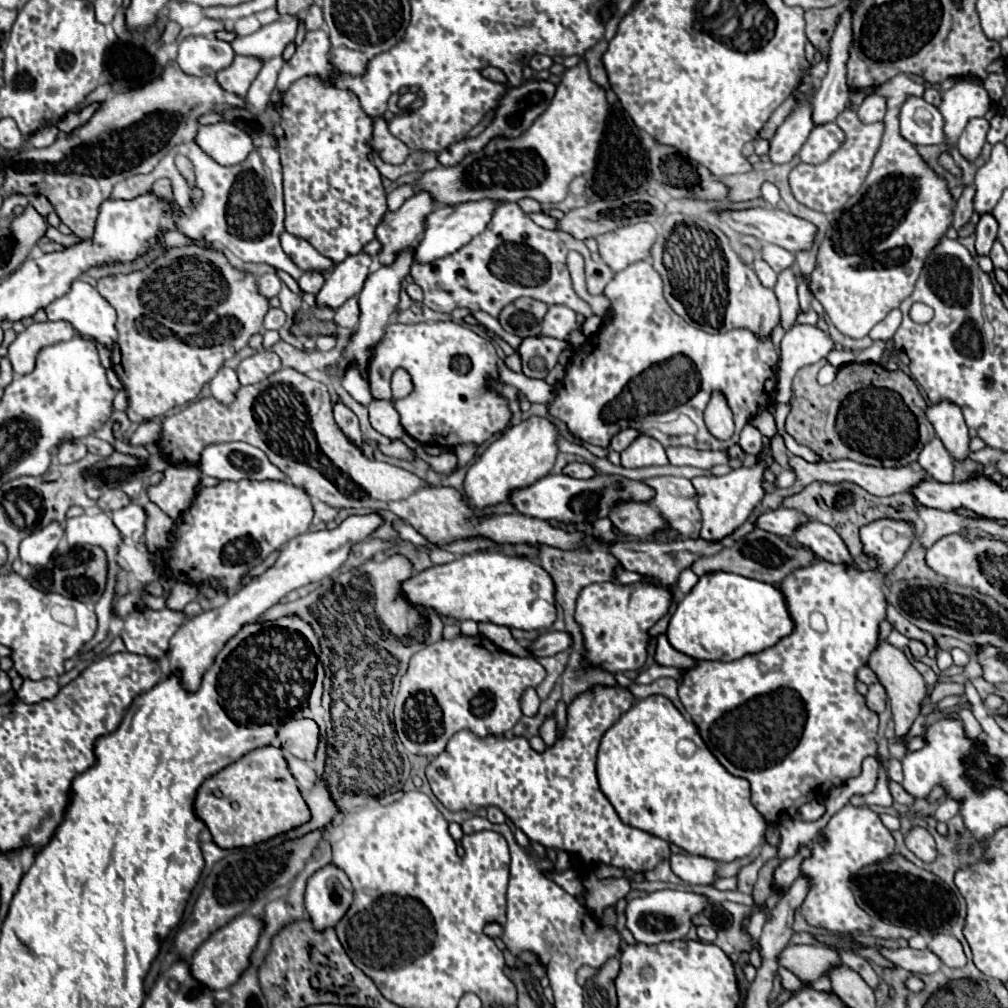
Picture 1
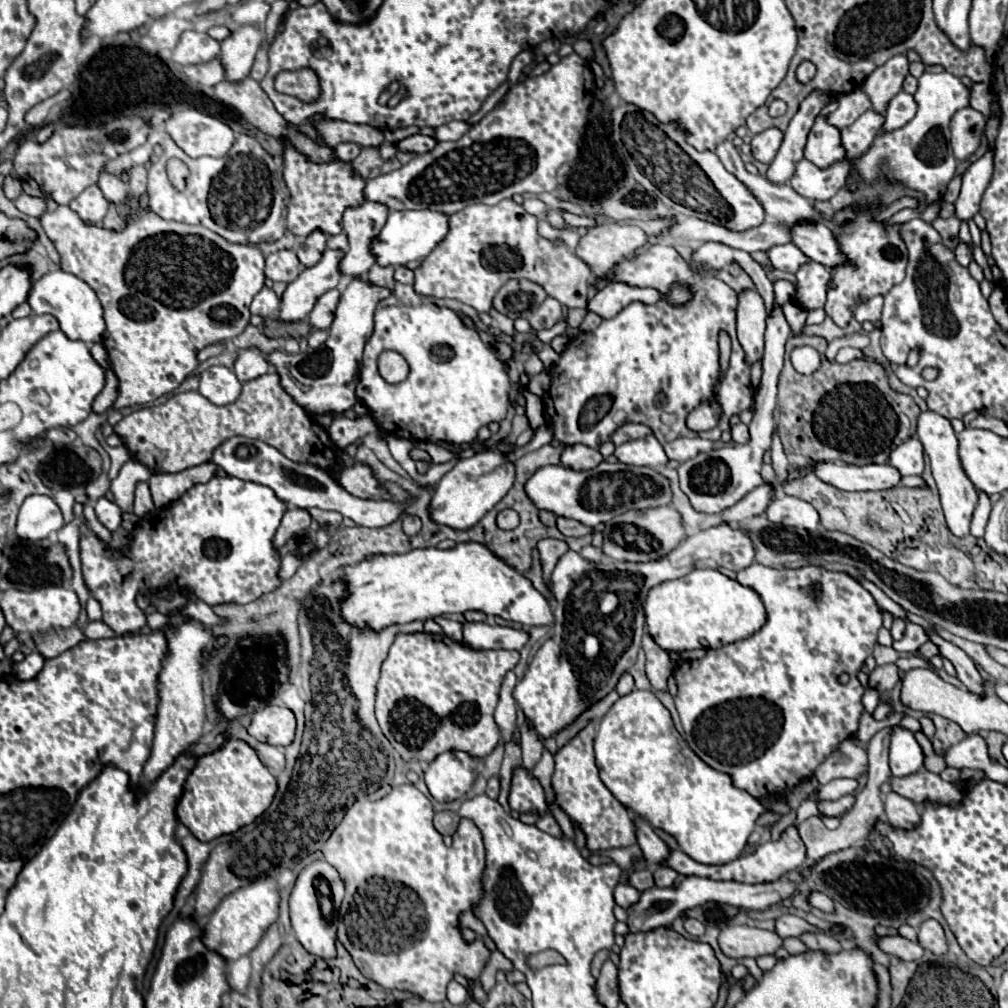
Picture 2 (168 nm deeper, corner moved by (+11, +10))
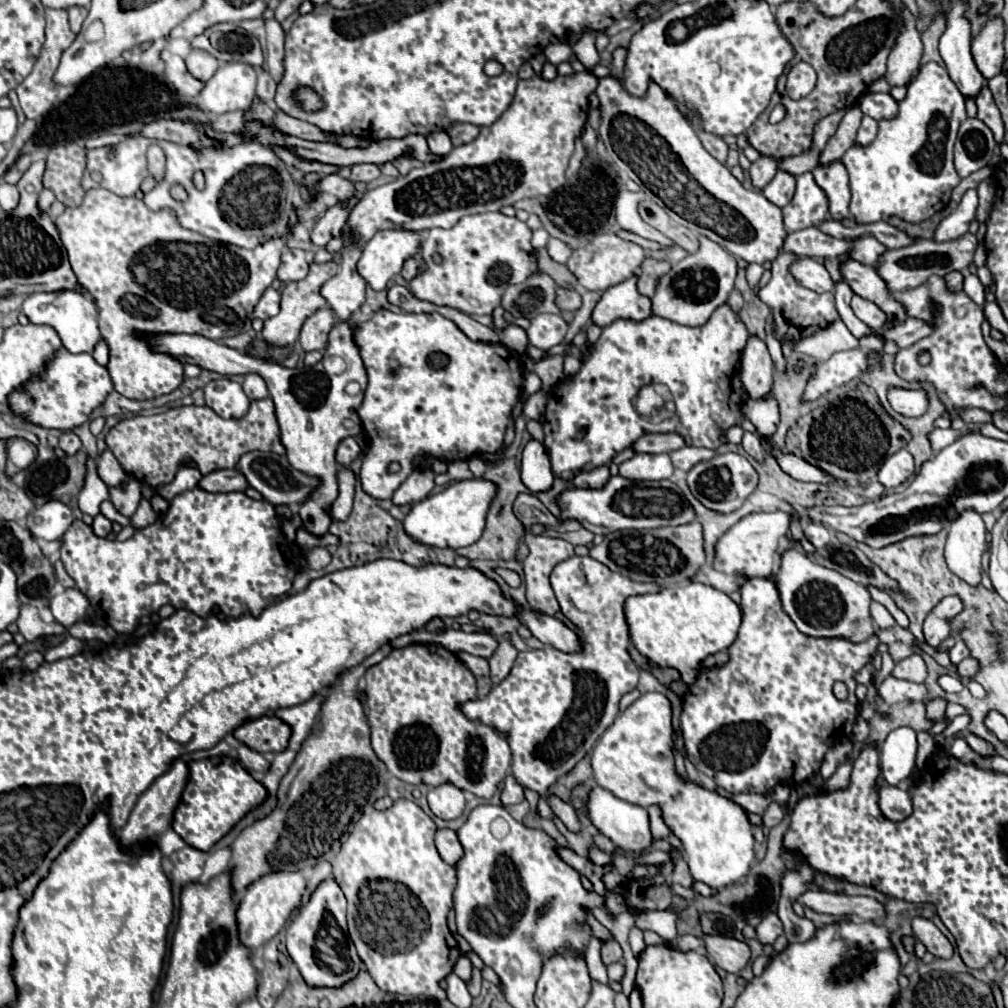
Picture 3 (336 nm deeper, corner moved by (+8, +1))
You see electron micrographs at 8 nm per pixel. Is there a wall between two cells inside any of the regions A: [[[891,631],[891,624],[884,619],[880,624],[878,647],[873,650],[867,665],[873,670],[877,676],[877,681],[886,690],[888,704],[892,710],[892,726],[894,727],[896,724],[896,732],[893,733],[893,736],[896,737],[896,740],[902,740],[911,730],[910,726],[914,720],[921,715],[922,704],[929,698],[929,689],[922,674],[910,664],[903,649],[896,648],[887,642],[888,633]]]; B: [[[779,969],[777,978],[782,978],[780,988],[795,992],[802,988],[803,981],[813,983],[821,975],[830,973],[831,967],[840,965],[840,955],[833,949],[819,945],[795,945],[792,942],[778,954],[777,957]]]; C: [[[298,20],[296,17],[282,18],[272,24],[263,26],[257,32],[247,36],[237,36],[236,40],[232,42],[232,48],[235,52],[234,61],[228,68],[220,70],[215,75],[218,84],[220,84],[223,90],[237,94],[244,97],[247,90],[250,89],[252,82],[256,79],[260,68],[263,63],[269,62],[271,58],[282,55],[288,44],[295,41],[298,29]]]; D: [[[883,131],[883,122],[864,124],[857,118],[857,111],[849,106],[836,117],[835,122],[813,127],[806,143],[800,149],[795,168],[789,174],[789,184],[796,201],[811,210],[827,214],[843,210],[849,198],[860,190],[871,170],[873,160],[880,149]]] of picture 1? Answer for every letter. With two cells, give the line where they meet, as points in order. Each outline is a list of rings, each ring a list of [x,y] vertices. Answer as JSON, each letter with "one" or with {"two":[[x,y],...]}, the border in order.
{"A":"one","B":{"two":[[779,967],[789,969],[802,981]]},"C":{"two":[[235,55],[247,55],[263,62]]},"D":{"two":[[834,123],[844,135],[844,141],[839,148],[820,163],[813,164],[798,161]]}}

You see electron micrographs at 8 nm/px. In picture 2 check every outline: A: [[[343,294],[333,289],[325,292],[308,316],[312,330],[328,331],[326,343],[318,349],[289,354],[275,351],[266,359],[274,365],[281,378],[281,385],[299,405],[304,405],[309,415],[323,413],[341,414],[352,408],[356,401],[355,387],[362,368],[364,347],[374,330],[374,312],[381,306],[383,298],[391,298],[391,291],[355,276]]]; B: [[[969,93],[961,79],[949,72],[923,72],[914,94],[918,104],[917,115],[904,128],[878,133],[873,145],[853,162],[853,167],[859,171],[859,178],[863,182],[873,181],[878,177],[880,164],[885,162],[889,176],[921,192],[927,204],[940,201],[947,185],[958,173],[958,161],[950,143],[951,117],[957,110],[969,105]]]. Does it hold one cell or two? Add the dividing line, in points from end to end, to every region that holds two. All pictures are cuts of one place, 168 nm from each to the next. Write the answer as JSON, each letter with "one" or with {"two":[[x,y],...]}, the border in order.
{"A":{"two":[[341,294],[334,312],[328,330]]},"B":"one"}

